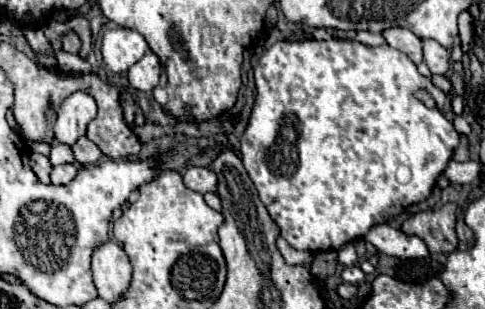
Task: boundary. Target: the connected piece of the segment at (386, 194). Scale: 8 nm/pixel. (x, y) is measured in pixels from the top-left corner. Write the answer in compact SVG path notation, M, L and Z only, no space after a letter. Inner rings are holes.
M350 39L278 41L260 57L258 65L254 67L254 79L256 79L256 101L252 105L248 127L242 135L242 147L240 147L242 163L252 183L258 189L260 201L266 205L270 217L280 227L280 235L298 251L338 251L342 245L358 237L364 237L372 225L388 223L392 217L400 215L406 207L424 201L432 193L432 187L438 175L446 169L448 161L452 159L454 147L458 147L458 133L442 113L446 95L438 87L434 87L428 77L420 75L416 65L404 53L400 53L398 49L392 49L390 45L366 47ZM418 89L426 89L434 97L436 101L434 109L428 109L414 95Z

